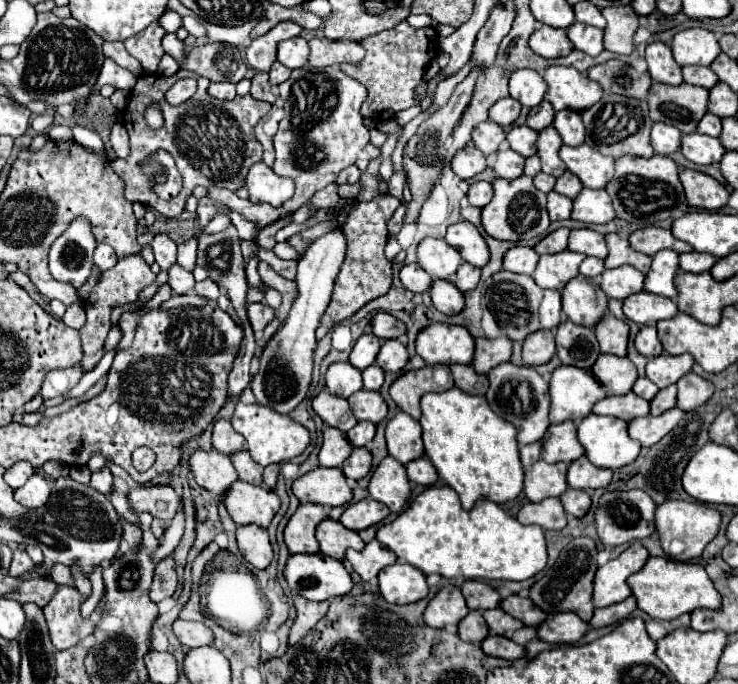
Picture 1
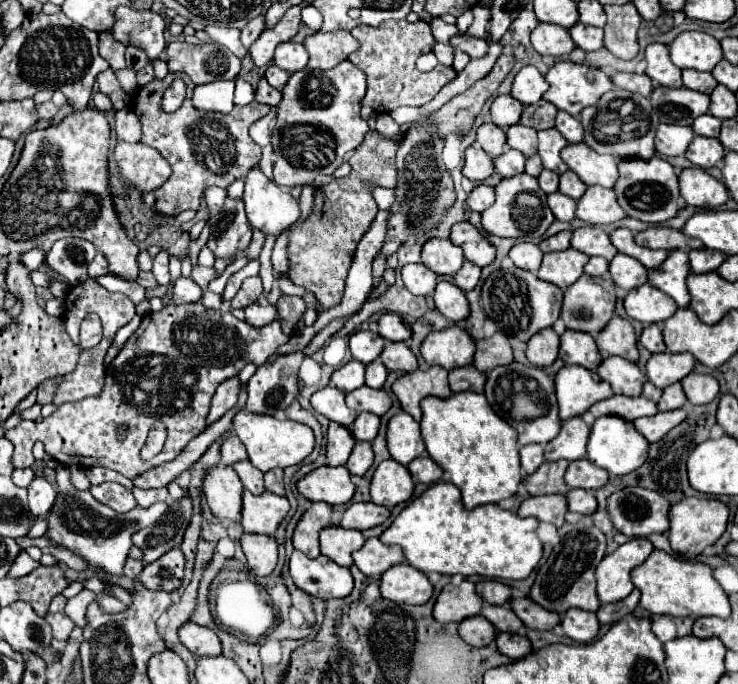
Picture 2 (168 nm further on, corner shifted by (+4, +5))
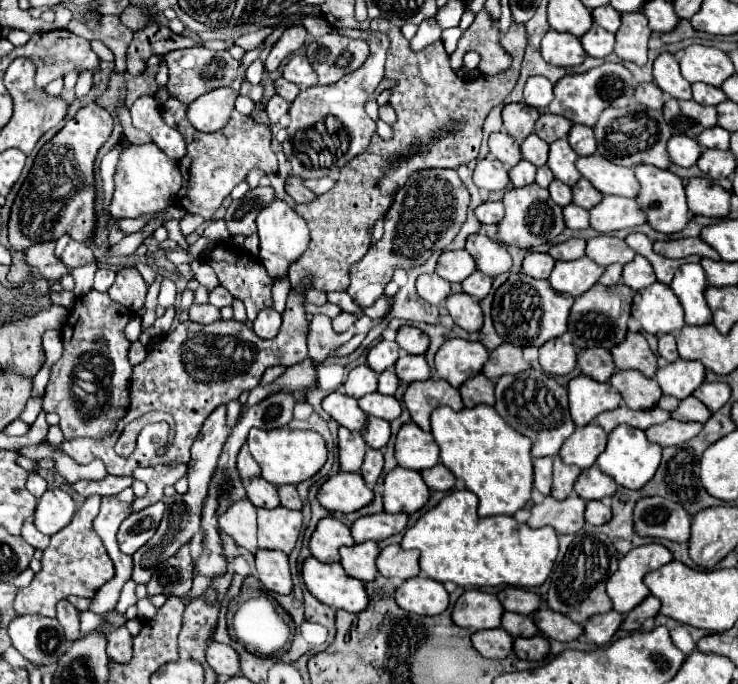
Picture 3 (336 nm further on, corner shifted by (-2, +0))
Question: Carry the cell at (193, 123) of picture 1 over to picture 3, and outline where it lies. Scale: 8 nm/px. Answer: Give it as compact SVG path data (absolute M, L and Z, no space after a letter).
M167 99L161 107L163 121L177 129L187 141L187 155L179 161L179 169L183 173L183 187L177 193L177 205L187 213L197 213L203 219L211 219L215 211L221 207L223 199L239 185L253 167L263 169L267 175L277 171L277 155L271 151L271 129L253 121L247 115L237 111L231 113L231 119L217 133L199 133L187 121L187 107L183 107L177 99Z

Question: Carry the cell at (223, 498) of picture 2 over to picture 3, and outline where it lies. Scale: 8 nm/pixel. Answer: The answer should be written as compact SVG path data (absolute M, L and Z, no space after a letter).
M243 499L229 507L229 511L219 519L221 531L235 539L239 547L245 547L253 555L259 551L257 547L257 509L251 501Z

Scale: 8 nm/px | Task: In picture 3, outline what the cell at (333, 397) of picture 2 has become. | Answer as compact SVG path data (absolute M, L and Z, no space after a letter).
M333 391L329 393L325 399L323 399L323 409L341 425L341 427L347 427L351 431L359 431L365 421L367 421L367 415L361 411L361 407L357 405L357 399L351 399L349 395L343 395L339 391Z

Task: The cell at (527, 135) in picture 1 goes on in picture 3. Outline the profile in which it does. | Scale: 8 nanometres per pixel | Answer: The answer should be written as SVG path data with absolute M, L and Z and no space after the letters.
M533 133L521 143L521 153L523 153L523 159L531 161L537 167L543 167L549 157L549 145Z

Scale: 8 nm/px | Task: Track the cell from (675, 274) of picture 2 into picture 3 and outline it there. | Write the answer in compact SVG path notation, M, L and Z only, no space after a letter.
M685 263L671 283L671 289L679 297L685 309L685 323L687 325L705 325L711 323L711 309L705 301L707 279L703 267L699 263Z

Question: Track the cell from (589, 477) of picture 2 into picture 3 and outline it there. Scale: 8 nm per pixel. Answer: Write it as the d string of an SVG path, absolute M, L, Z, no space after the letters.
M597 465L583 471L575 481L575 493L585 501L599 501L603 497L611 497L615 491L617 483L609 475L601 473Z

